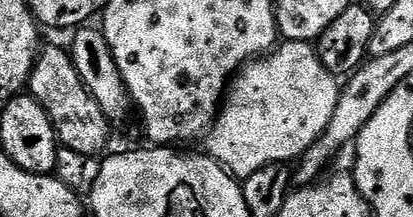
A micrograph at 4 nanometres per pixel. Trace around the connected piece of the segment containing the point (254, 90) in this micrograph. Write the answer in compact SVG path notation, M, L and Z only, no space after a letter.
M287 40L261 58L242 65L233 77L225 103L205 133L205 155L231 174L249 174L267 164L297 161L330 125L340 84L321 64L307 41Z

